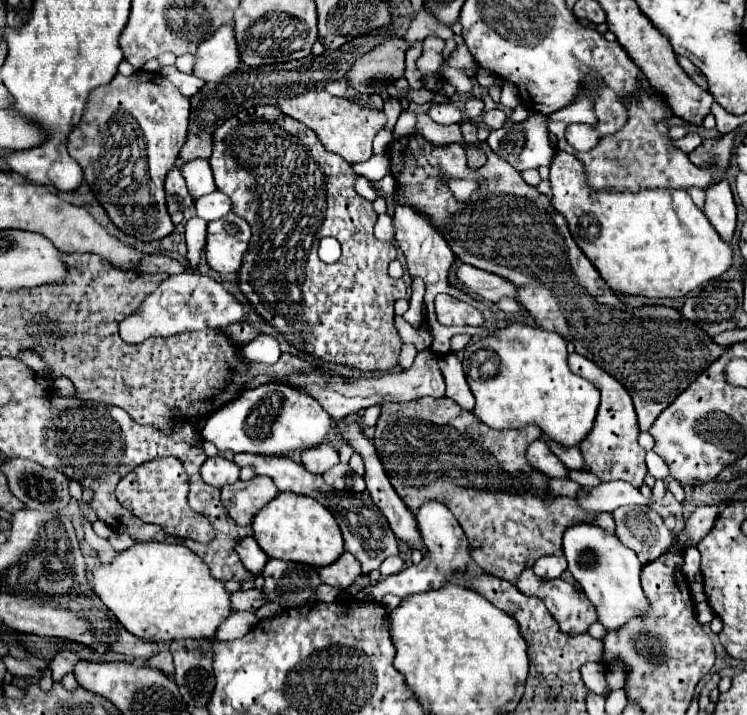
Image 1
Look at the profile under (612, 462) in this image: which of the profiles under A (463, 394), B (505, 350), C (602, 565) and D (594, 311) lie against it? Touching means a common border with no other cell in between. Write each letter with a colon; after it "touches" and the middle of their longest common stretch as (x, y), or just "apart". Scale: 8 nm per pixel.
A: apart
B: touches (595, 387)
C: apart
D: touches (617, 381)

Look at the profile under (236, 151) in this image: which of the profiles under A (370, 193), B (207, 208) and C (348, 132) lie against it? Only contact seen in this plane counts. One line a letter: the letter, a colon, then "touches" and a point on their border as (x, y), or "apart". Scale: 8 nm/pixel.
A: touches (359, 193)
B: touches (227, 197)
C: touches (315, 133)

